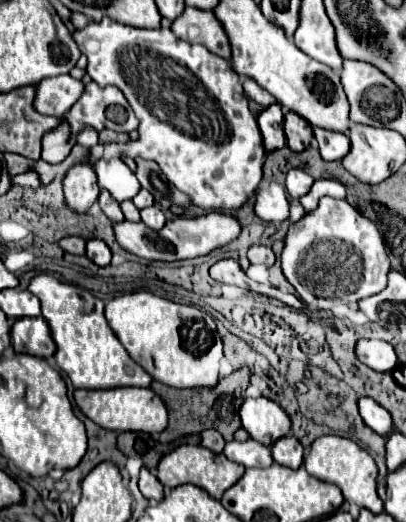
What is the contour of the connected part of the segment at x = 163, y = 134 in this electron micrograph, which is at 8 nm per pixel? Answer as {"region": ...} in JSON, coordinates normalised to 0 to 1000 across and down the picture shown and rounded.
{"region":[[[268,33],[219,40],[204,56],[185,56],[175,71],[219,113],[214,140],[224,151],[249,167],[293,167],[342,228],[342,270],[268,274],[254,282],[254,305],[298,297],[328,305],[342,297],[387,308],[411,347],[456,370],[480,397],[505,404],[589,400],[628,370],[643,347],[653,289],[633,228],[608,205],[594,148],[569,136],[564,117],[515,102],[500,86],[446,79],[416,56],[337,56],[268,40]]]}

